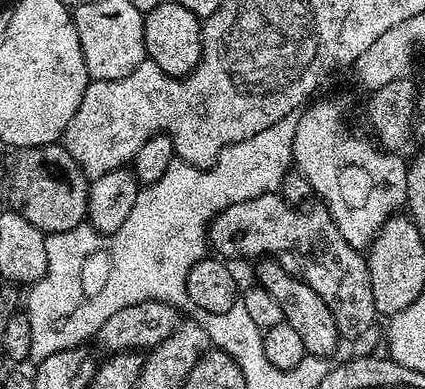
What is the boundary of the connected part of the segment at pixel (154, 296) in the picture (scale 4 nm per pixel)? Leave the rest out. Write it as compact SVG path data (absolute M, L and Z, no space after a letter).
M295 114L285 116L281 120L277 120L277 124L269 124L269 128L265 128L265 132L257 132L257 136L249 136L249 140L241 140L237 144L233 144L229 148L225 148L221 152L221 156L217 156L217 160L212 166L200 168L198 166L190 166L187 162L175 161L169 164L169 168L165 168L165 176L161 176L161 180L146 183L140 189L137 196L137 204L133 204L133 212L129 212L129 220L125 220L125 224L121 224L121 228L117 228L115 234L98 234L90 224L84 224L73 228L69 232L61 232L57 236L59 246L48 244L45 248L45 256L47 257L47 267L45 268L45 276L41 276L35 282L30 283L28 292L25 294L25 313L29 320L29 328L33 328L33 348L31 349L31 358L36 363L45 360L45 356L53 356L53 352L61 352L68 350L74 346L83 346L87 341L94 339L99 333L101 324L105 324L105 320L109 320L109 316L115 315L120 308L129 308L129 304L141 304L142 302L167 302L180 312L190 311L192 309L191 301L187 295L187 277L189 276L189 268L193 268L193 264L201 261L209 250L207 241L207 228L213 219L225 208L229 208L229 204L237 204L241 200L249 200L256 198L262 194L274 194L280 189L279 185L283 182L283 177L290 171L293 166L291 153L293 152L293 136L295 135L295 123L297 121Z

